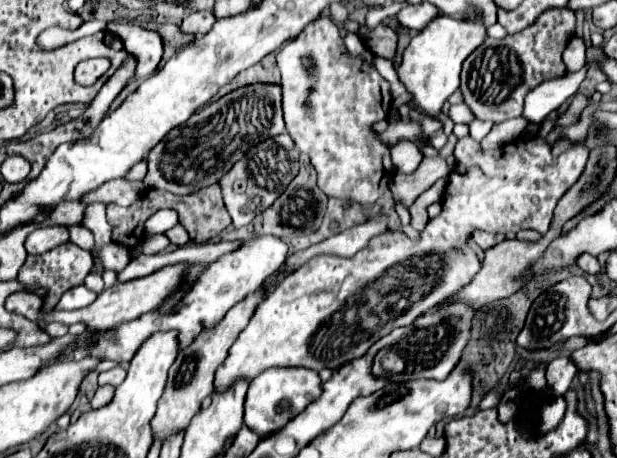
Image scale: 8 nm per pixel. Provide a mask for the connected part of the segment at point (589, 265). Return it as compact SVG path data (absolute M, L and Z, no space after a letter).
M580 254L576 264L578 264L584 272L588 272L588 274L598 274L598 272L600 272L600 264L598 264L598 260L596 260L594 256L588 256L588 254Z

